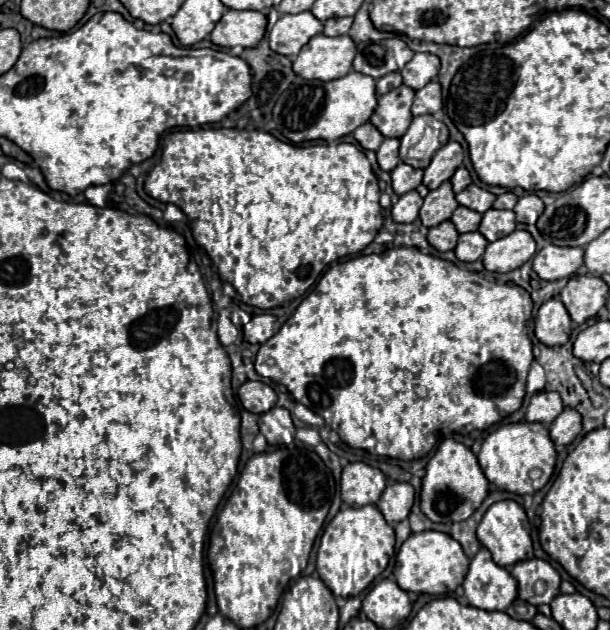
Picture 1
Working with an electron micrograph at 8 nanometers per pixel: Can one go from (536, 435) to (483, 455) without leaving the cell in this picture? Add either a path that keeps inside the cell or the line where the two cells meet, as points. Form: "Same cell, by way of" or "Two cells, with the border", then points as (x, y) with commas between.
Same cell, by way of (531, 434), (525, 442), (497, 438)

